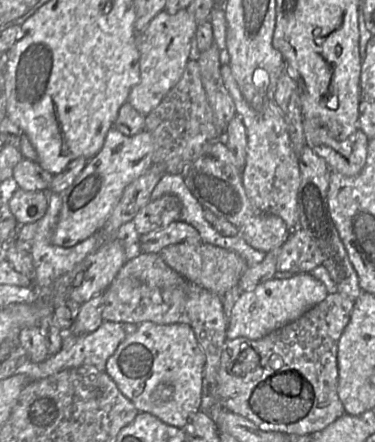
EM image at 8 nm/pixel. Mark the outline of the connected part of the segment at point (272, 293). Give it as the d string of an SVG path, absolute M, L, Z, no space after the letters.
M294 273L291 278L272 278L252 291L241 292L228 318L226 338L258 340L300 318L328 296L325 285L310 273Z

